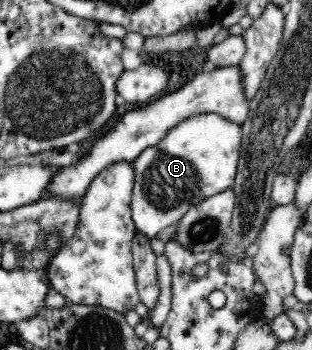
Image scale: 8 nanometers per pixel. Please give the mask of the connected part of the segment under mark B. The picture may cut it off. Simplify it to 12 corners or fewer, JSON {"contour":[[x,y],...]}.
{"contour":[[177,122],[132,161],[130,206],[152,239],[229,189],[242,124]]}

